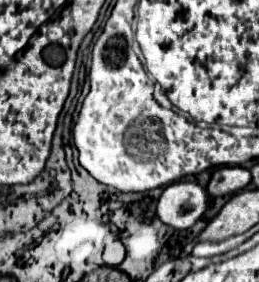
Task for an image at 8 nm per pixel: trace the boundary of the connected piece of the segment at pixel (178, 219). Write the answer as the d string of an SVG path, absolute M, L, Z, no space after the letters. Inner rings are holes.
M176 182L164 188L156 204L156 214L164 224L186 230L206 212L206 198L206 190L198 184Z

